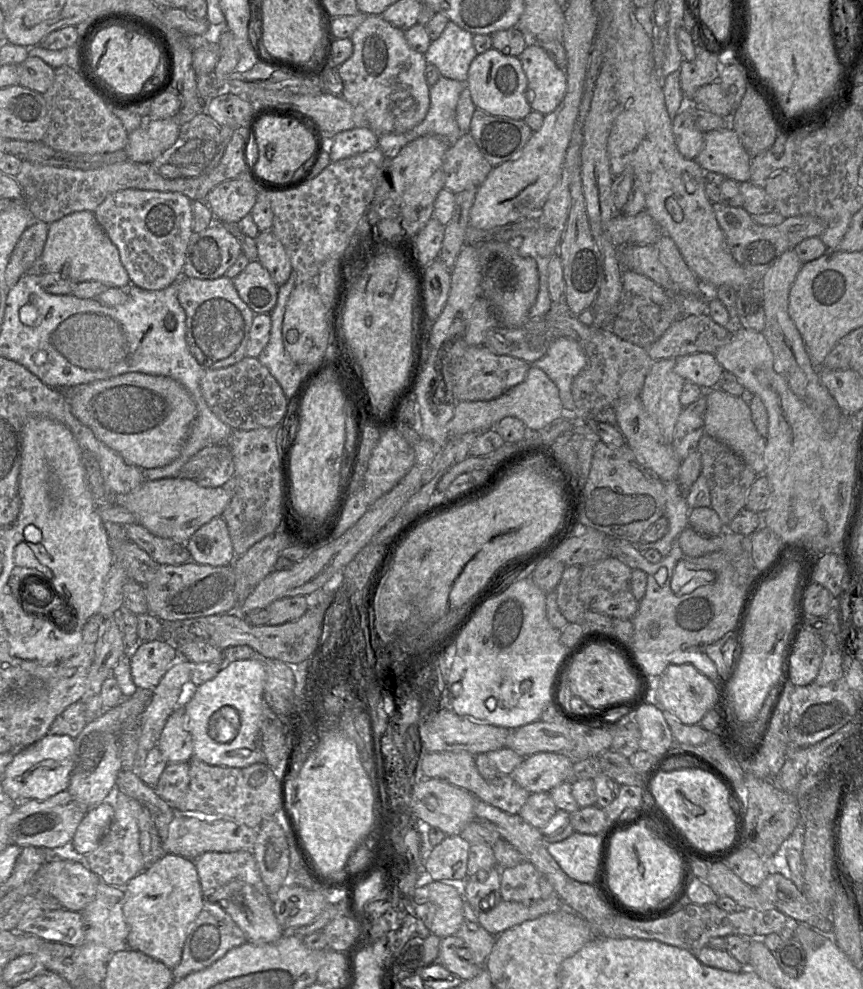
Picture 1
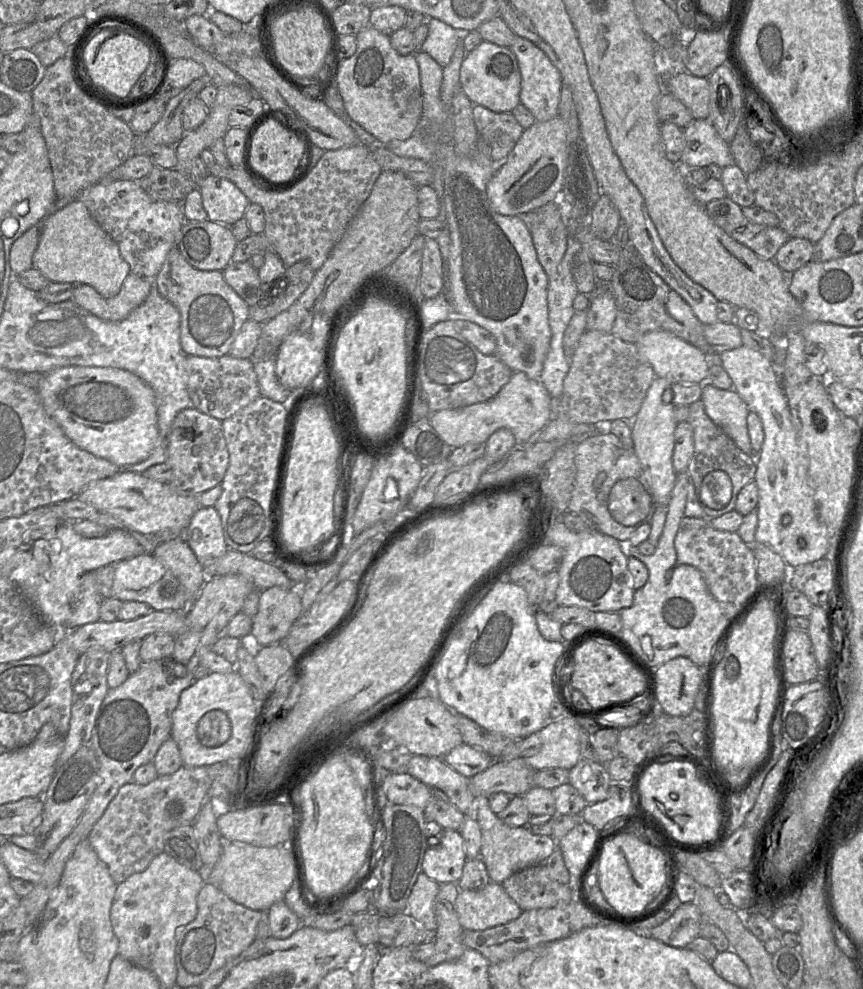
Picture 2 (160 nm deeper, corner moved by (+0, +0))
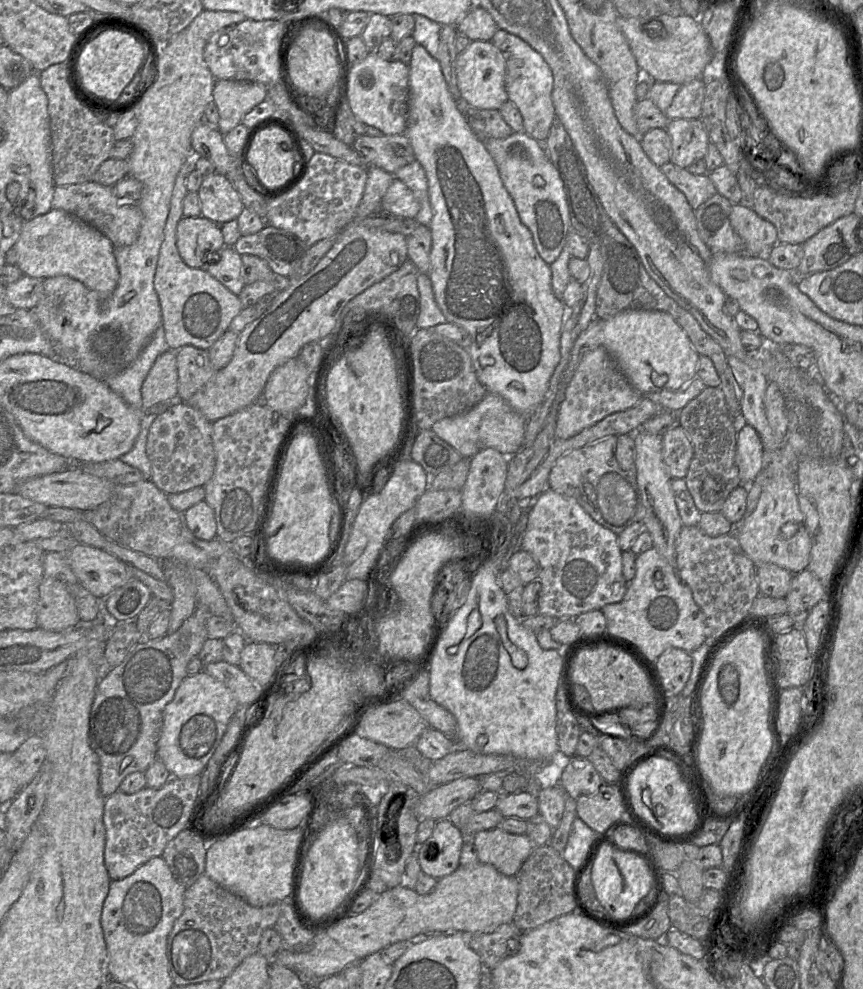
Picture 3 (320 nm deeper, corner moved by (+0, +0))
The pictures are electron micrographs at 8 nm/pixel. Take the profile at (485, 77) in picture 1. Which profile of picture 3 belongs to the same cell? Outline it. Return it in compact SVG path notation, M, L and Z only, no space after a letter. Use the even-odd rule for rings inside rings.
M471 41L464 51L458 53L456 77L461 98L469 106L498 110L508 101L504 86L505 59L491 41Z

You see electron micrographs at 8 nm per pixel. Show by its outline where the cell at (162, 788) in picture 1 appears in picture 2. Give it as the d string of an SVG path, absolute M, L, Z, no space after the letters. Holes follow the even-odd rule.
M182 765L173 774L158 776L146 785L131 781L118 790L87 837L117 885L130 875L144 871L155 856L164 852L167 832L178 826L193 824L207 799L210 786L208 766Z

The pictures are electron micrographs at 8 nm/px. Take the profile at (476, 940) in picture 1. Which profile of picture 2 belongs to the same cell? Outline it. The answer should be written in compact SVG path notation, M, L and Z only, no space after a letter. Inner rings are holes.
M456 883L440 884L439 892L434 900L434 913L437 921L436 937L434 940L434 953L430 958L428 958L424 962L428 968L444 962L454 961L459 957L461 957L464 951L466 950L466 947L462 943L462 932L463 930L469 930L469 929L463 929L458 920L458 916L455 910L455 901L458 896L458 893L459 893L459 888L457 887Z

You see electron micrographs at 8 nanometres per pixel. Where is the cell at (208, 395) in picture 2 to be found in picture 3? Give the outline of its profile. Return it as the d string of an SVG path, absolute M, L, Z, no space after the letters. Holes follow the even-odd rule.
M184 346L177 351L178 400L187 403L216 374L207 351Z

